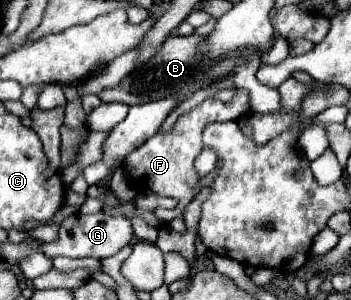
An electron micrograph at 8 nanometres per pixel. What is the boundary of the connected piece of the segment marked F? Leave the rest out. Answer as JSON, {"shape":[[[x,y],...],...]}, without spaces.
{"shape":[[[237,89],[237,95],[235,95],[235,99],[231,103],[205,99],[201,105],[197,105],[189,113],[181,115],[169,133],[165,133],[165,135],[157,133],[149,141],[145,141],[139,149],[129,153],[129,157],[125,161],[125,169],[131,175],[131,181],[135,183],[137,189],[151,189],[151,191],[155,191],[159,195],[173,197],[173,199],[179,201],[179,205],[175,209],[157,207],[153,211],[153,215],[161,221],[161,225],[169,225],[173,219],[183,217],[185,207],[193,201],[193,197],[201,189],[199,187],[201,177],[195,171],[193,161],[199,155],[199,151],[203,149],[203,141],[201,141],[203,127],[213,123],[213,121],[237,121],[247,111],[249,111],[249,97],[247,97],[247,91],[243,91],[243,89]]]}

